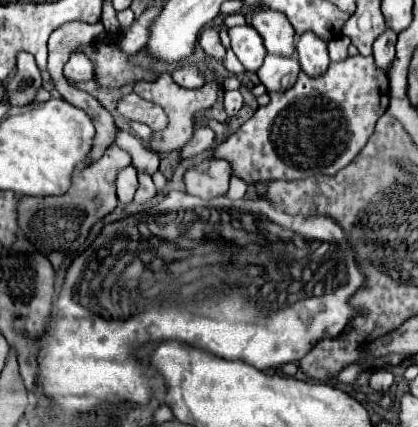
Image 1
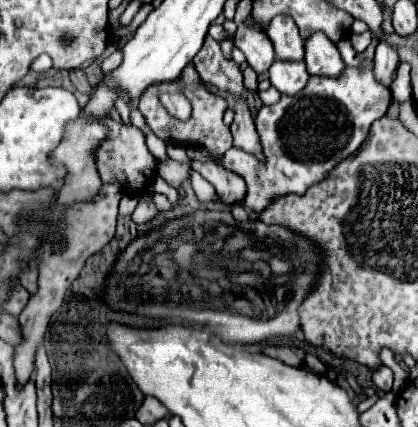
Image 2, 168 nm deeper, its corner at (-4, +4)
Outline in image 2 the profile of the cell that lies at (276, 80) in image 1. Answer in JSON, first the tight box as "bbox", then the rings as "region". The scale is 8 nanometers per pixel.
{"bbox":[269,60,309,94],"region":[[[275,60],[269,68],[269,80],[281,94],[297,94],[305,88],[309,72],[305,68],[305,62]]]}

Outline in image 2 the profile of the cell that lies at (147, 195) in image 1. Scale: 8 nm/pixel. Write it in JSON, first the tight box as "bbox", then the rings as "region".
{"bbox":[133,202,157,224],"region":[[[139,202],[137,210],[133,212],[133,222],[135,224],[147,224],[149,220],[153,220],[157,216],[157,208],[153,202]]]}

